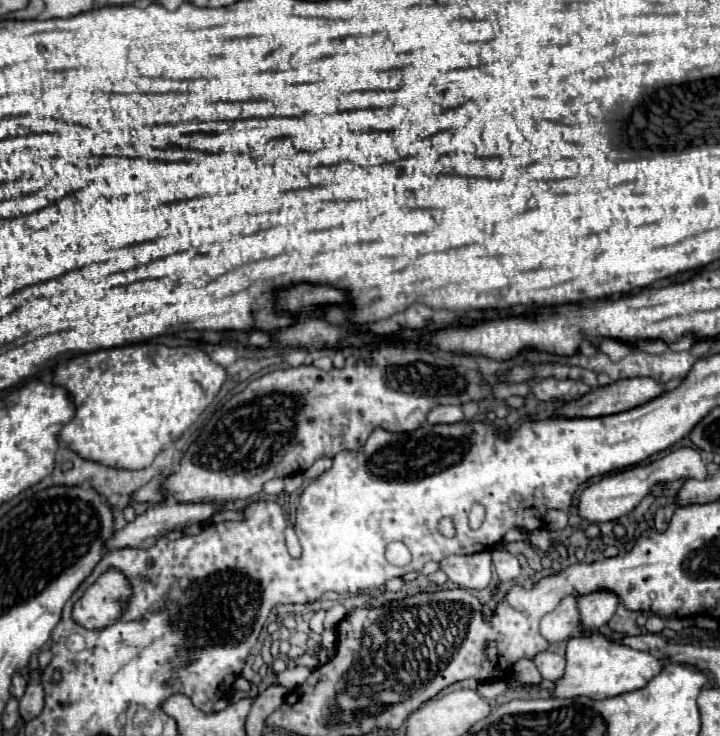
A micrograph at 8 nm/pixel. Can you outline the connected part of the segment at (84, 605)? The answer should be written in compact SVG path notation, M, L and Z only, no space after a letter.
M108 569L74 603L72 619L86 629L104 629L120 619L130 597L130 579L118 569Z

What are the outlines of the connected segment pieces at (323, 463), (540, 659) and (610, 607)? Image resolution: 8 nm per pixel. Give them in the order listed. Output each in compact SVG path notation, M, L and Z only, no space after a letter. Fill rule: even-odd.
M322 457L322 459L318 459L310 469L306 469L306 471L302 473L302 477L304 477L306 481L316 479L316 477L320 477L324 471L328 471L328 469L330 469L330 465L332 465L332 461L330 461L328 457Z
M542 651L534 657L534 663L540 671L540 675L544 679L550 679L550 681L556 681L564 675L564 667L566 667L566 661L562 655L554 653L554 651Z
M596 591L580 597L580 619L584 631L594 631L610 621L610 617L616 613L618 597L612 591Z

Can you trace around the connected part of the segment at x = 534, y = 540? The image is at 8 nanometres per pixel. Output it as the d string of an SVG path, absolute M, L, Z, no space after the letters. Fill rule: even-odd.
M546 528L546 534L544 529L537 529L528 533L529 541L538 549L546 552L551 545L549 538L549 530Z

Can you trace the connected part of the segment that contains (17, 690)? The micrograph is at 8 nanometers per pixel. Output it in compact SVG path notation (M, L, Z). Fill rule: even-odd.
M16 671L16 673L14 673L14 677L12 677L10 693L12 693L16 699L20 699L20 697L24 695L24 689L26 689L26 679L22 677L22 673L20 673L20 671Z

